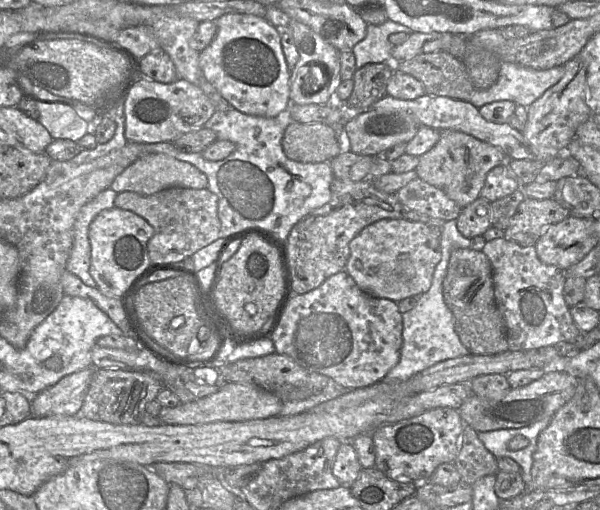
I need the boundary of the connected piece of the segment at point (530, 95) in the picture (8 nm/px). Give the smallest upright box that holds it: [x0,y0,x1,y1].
[469,62,564,108]

